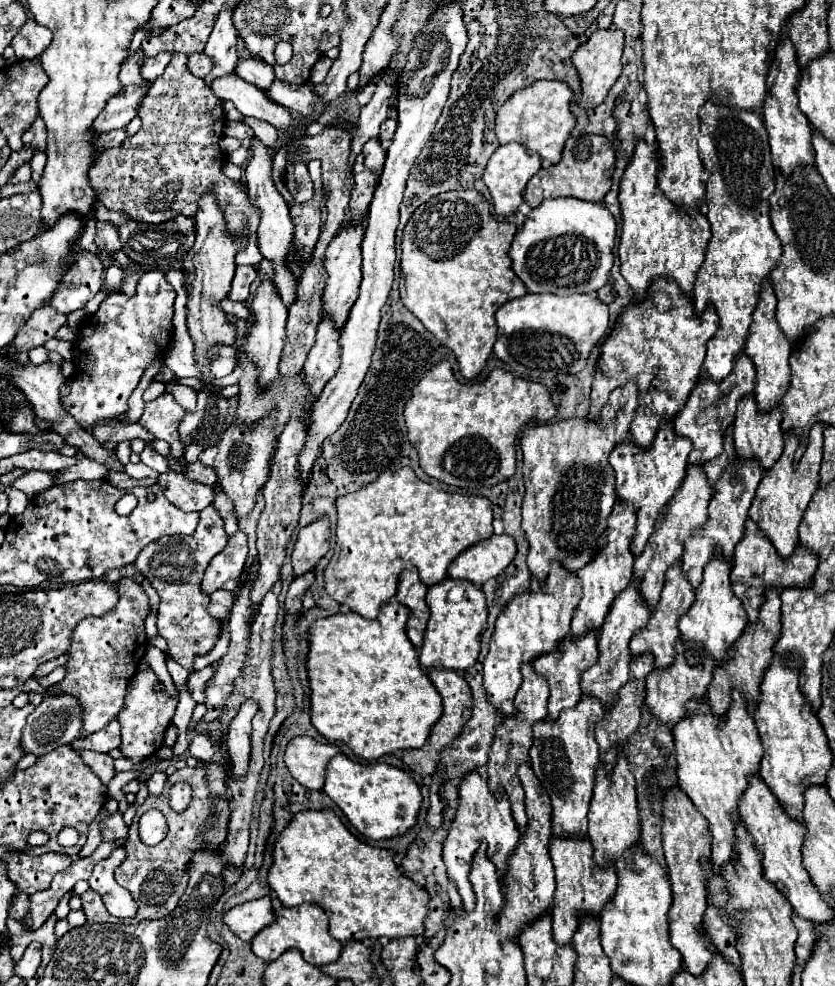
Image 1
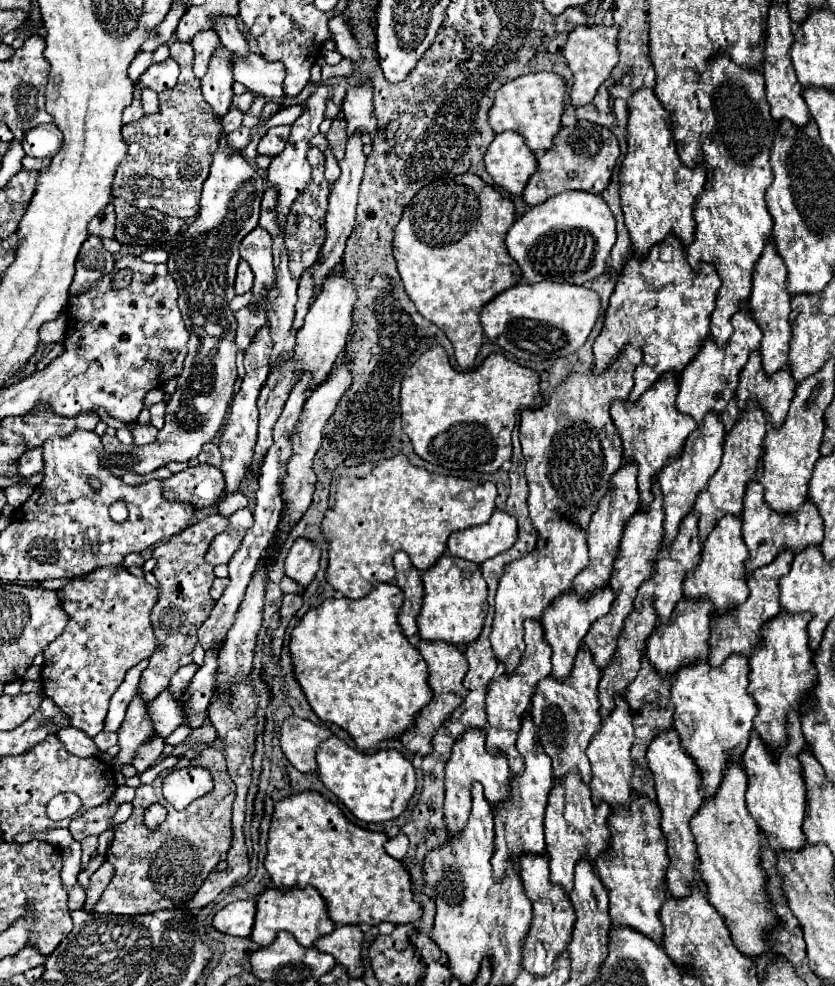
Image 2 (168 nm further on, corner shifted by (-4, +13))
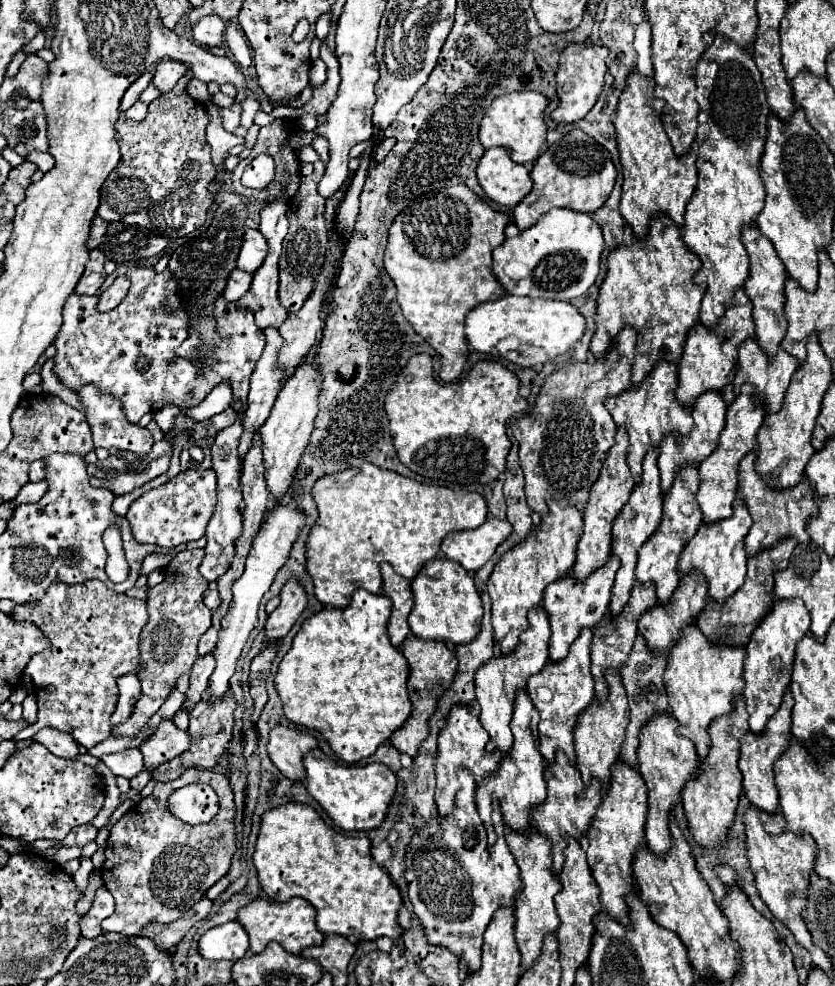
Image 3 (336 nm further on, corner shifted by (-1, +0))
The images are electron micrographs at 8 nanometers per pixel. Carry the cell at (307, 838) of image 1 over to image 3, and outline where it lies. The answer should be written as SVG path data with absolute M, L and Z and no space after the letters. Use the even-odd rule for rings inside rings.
M287 803L263 813L253 863L267 897L273 901L287 901L295 895L307 899L317 909L317 929L325 935L353 935L355 941L377 939L381 935L399 939L403 935L403 927L397 921L403 905L401 893L391 881L389 873L373 861L371 841L367 837L345 837L337 833L319 817L313 807L305 803Z

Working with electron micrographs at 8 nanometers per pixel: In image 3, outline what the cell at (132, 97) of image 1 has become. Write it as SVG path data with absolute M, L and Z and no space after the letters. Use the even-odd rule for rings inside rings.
M169 59L161 61L153 75L153 85L161 91L161 95L165 95L185 75L185 71L187 71L187 65L183 65L181 61L169 61Z

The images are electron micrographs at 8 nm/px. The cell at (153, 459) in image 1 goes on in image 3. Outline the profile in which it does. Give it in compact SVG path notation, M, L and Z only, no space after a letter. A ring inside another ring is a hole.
M87 385L83 387L79 393L79 399L83 401L85 409L87 409L87 421L91 425L91 433L93 433L93 443L95 447L105 447L105 449L111 449L111 447L117 447L121 451L131 451L131 453L137 453L137 455L145 455L151 451L151 445L153 445L153 437L147 429L139 427L139 425L133 425L125 419L125 415L121 413L121 403L119 399L115 399L113 395L105 395L101 393L99 389L95 389L93 385Z

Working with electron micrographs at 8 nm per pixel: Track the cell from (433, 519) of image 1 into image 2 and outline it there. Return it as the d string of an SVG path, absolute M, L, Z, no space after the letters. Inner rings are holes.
M398 454L388 460L360 464L354 468L336 468L330 496L332 506L326 510L322 522L322 534L328 542L326 582L346 598L362 598L374 584L394 580L394 552L404 550L418 570L428 570L446 552L446 540L452 532L490 520L494 512L496 484L430 474L412 466L404 454Z

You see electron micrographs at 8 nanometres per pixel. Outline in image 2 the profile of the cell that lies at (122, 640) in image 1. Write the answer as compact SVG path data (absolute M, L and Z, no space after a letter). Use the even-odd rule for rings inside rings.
M104 566L84 578L70 580L58 590L58 600L68 614L68 624L42 652L42 692L68 716L70 726L94 738L104 728L108 702L126 670L150 658L156 648L150 612L158 592L144 576L136 578L126 568Z

